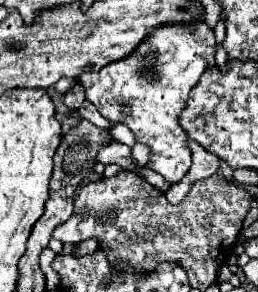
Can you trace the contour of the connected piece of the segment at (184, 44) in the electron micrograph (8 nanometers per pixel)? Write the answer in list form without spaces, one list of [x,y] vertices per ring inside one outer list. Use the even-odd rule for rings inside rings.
[[[206,22],[192,26],[166,26],[158,28],[132,56],[108,64],[100,72],[84,72],[78,82],[84,88],[86,100],[98,108],[98,112],[112,124],[126,124],[136,142],[150,148],[146,168],[164,176],[166,182],[174,184],[190,168],[188,134],[180,126],[180,114],[186,108],[190,90],[196,86],[200,76],[214,66],[216,40],[214,32]]]

